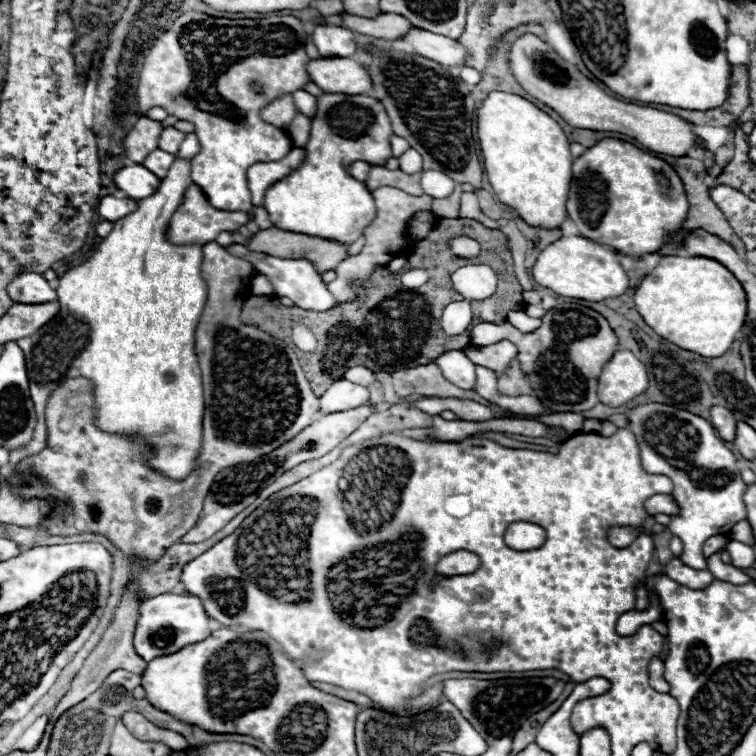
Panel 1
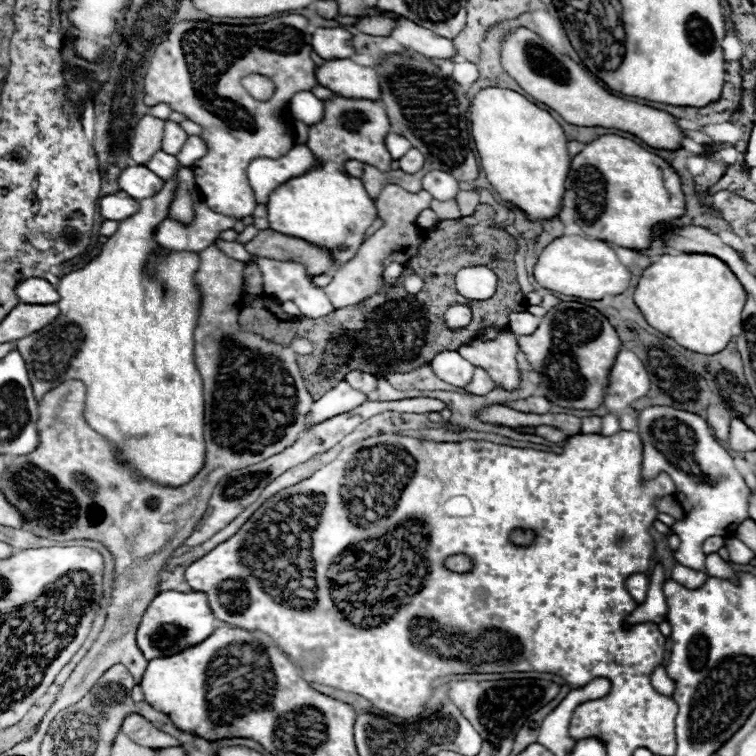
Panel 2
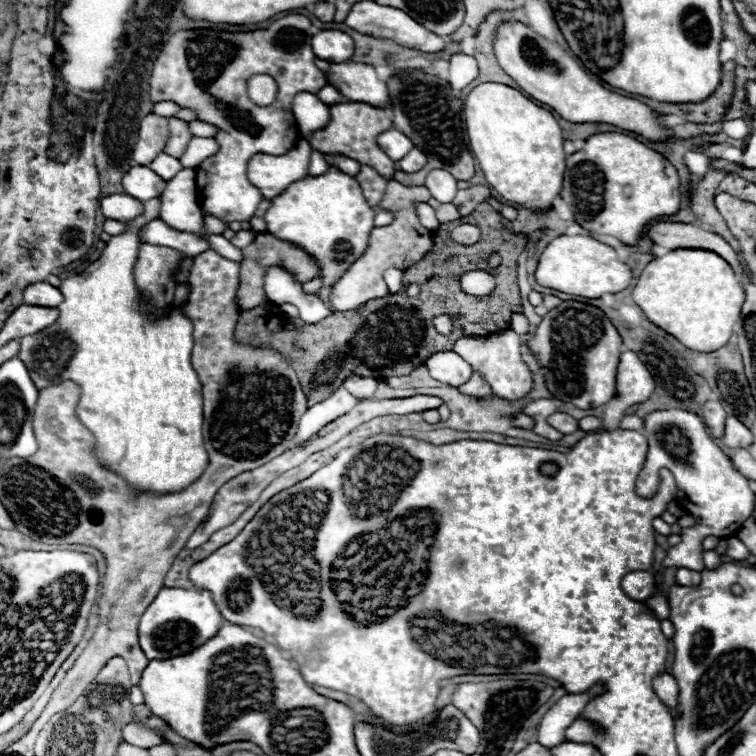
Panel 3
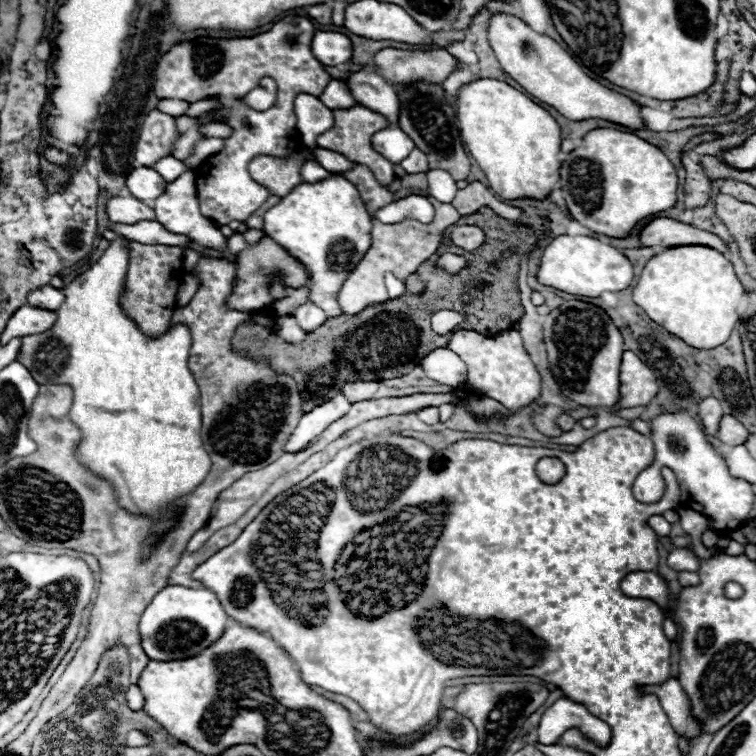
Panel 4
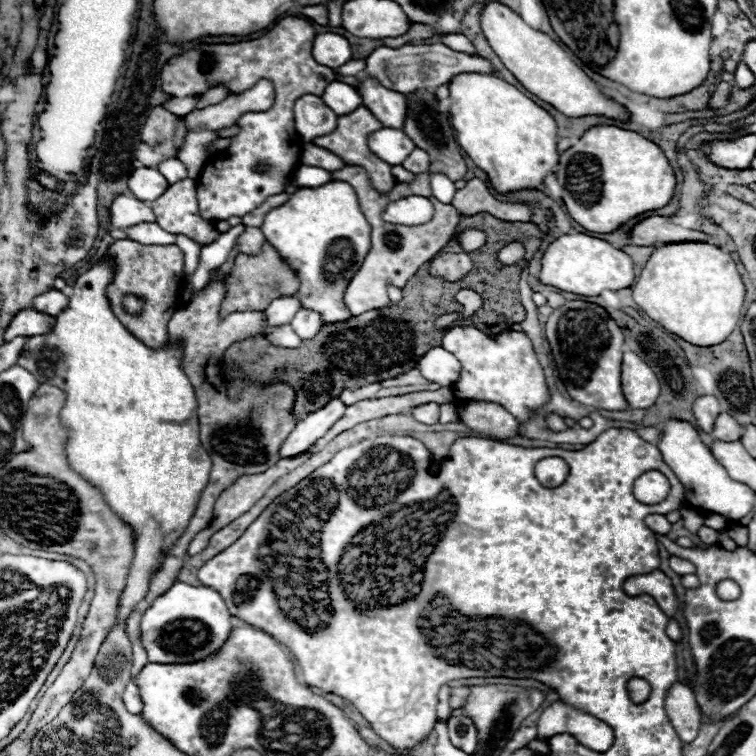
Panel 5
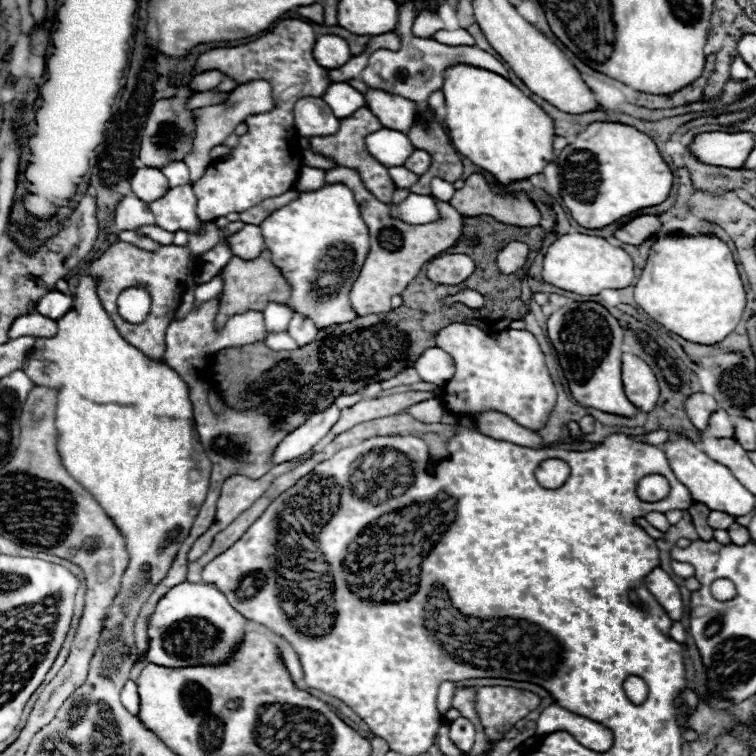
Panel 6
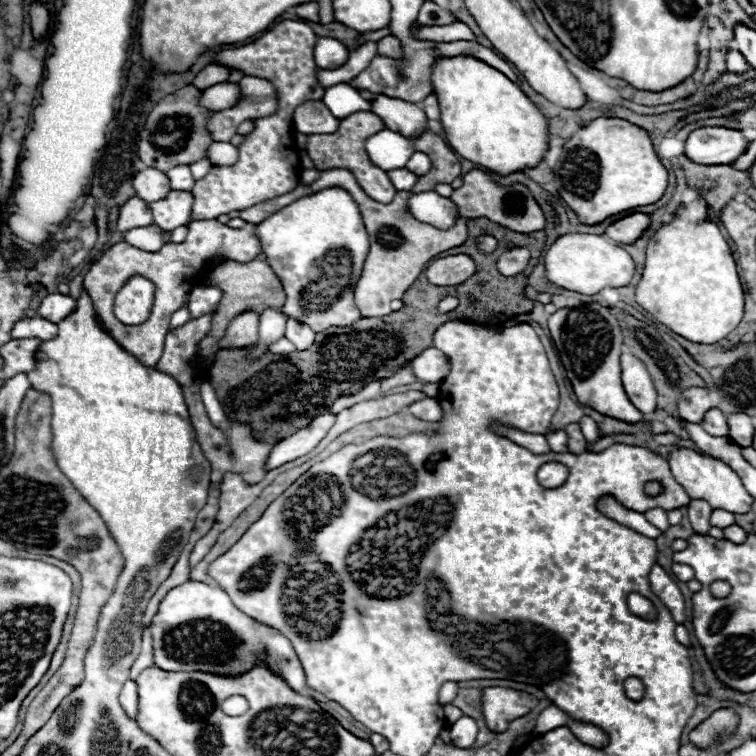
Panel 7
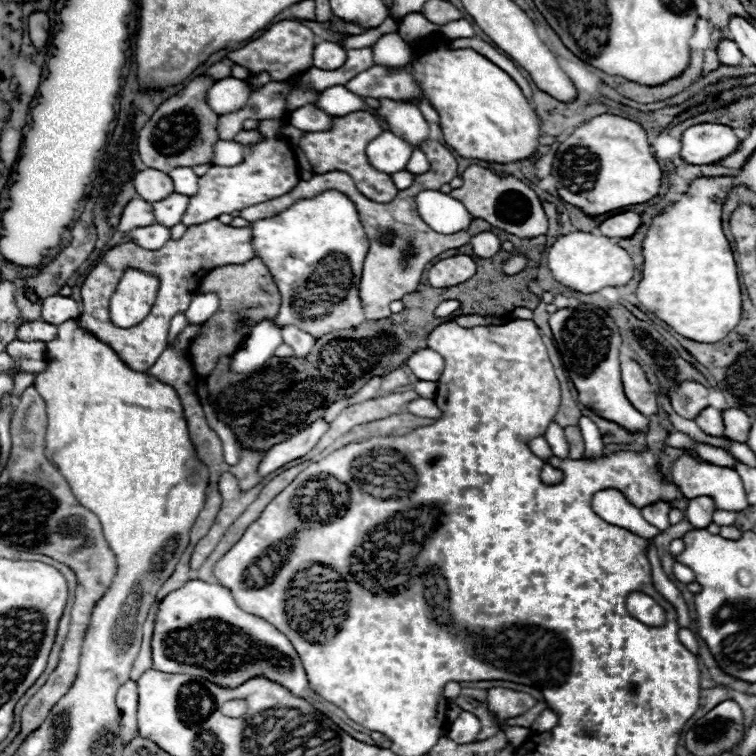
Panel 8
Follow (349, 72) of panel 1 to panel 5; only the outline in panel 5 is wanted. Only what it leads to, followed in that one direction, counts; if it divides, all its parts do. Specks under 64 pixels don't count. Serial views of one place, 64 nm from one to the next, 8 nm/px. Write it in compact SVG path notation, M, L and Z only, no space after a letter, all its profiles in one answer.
M370 76L356 86L358 94L362 96L362 104L372 110L380 118L380 122L388 128L404 128L406 118L406 98L390 88L384 88L378 80Z

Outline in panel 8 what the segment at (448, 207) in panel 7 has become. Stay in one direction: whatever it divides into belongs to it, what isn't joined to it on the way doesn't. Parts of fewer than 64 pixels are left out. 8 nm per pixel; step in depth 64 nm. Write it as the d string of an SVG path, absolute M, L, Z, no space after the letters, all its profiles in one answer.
M420 192L414 198L418 216L440 234L454 234L466 230L472 222L472 216L466 208L454 200L450 194L442 192Z

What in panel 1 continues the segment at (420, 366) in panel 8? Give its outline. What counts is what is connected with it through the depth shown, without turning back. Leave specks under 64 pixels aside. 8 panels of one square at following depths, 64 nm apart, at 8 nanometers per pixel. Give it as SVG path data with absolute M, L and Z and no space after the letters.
M452 350L442 354L436 364L442 368L442 374L456 386L474 390L476 388L476 364L462 350Z

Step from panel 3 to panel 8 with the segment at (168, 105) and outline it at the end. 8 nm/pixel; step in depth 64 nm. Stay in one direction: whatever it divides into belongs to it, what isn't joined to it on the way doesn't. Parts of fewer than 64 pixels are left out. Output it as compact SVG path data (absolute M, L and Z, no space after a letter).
M224 78L214 82L208 90L208 104L216 114L228 114L242 108L248 100L248 88L244 80L238 78Z

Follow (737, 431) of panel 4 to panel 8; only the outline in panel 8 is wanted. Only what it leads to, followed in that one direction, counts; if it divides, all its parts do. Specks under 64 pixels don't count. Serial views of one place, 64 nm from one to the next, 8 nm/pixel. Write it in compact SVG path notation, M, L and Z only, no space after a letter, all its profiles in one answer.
M708 406L700 412L700 416L694 420L704 432L708 432L710 436L724 436L724 420L722 420L722 412Z

